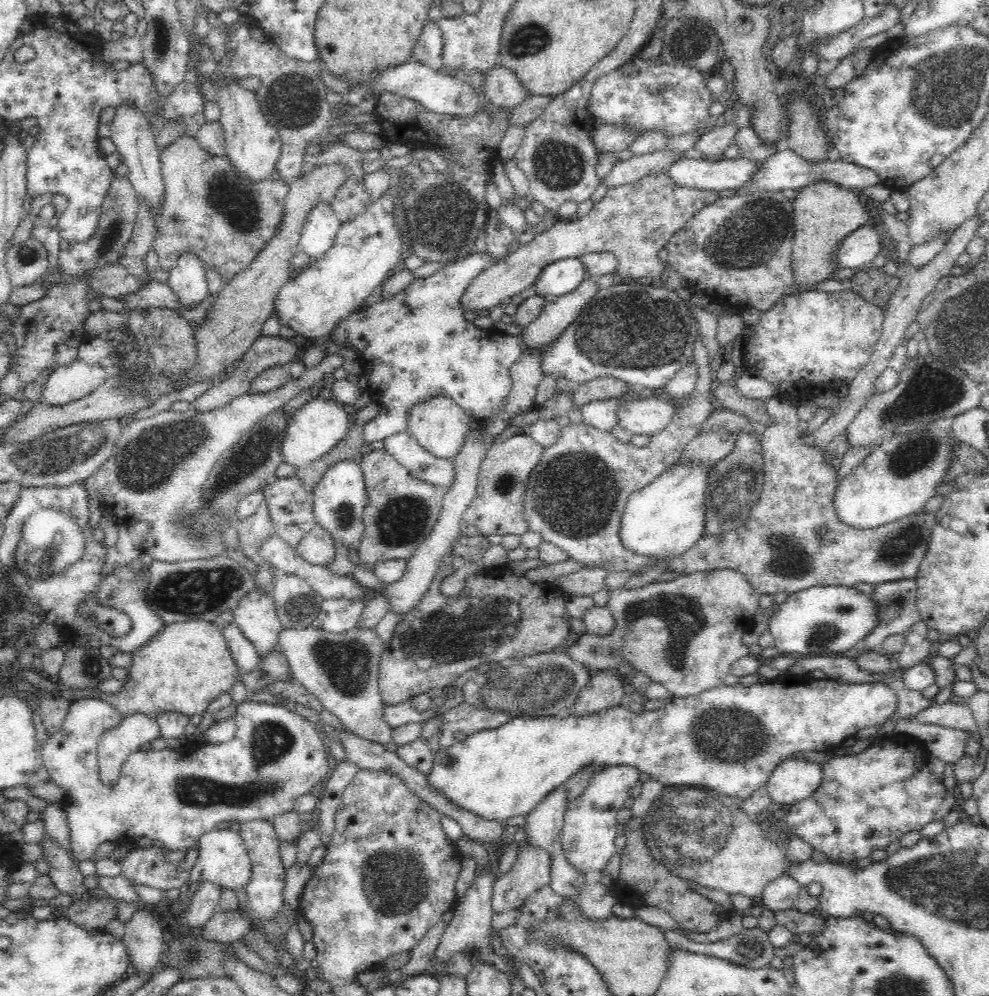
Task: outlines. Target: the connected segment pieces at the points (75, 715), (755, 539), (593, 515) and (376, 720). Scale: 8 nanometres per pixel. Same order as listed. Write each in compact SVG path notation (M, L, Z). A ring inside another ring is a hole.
M85 695L70 701L68 712L60 728L49 735L38 748L37 758L50 780L66 789L66 821L70 828L70 854L74 861L90 861L103 843L121 843L127 838L152 839L161 848L188 853L197 848L206 832L224 822L273 821L274 816L294 811L296 798L311 792L318 783L324 783L330 774L326 748L316 727L305 717L278 704L244 701L237 706L236 732L228 742L208 744L190 741L178 748L149 749L129 754L122 763L118 780L104 784L100 780L96 742L104 730L120 724L123 716L116 708L96 695Z
M768 398L764 400L770 424L757 431L765 480L759 499L750 511L748 520L736 530L721 535L702 535L684 554L667 559L667 570L682 575L710 569L732 569L741 572L748 582L762 594L785 592L787 595L810 587L845 586L854 584L885 583L914 579L918 564L926 554L930 530L935 524L935 513L918 513L902 517L875 529L856 529L842 522L834 511L834 490L838 486L836 471L828 466L822 452L807 445L800 438L798 407L789 400Z
M700 332L696 335L693 344L693 362L698 368L698 382L696 390L683 403L679 403L674 410L673 421L656 435L651 436L649 445L638 447L629 443L622 443L610 431L601 431L592 425L582 423L561 428L558 440L543 450L543 454L534 466L522 494L522 513L526 519L526 530L537 532L546 543L552 543L568 555L568 559L580 563L582 568L604 569L606 576L611 573L628 571L637 575L646 568L655 564L655 559L640 556L626 549L620 541L620 520L626 506L628 496L638 492L640 488L651 484L671 468L680 458L682 450L692 438L698 435L700 424L714 412L712 408L712 387L715 385L710 379L711 356L706 351Z
M306 626L282 628L277 648L288 661L290 674L310 694L316 695L322 708L337 716L355 735L385 745L394 739L394 729L382 720L382 700L378 688L379 662L384 644L375 628L352 628L340 634Z

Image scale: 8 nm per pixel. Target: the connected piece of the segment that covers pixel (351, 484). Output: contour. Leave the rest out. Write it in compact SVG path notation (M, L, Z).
M344 459L332 464L314 486L312 506L315 521L326 529L334 541L342 542L345 546L355 546L362 538L362 512L366 506L366 488L364 476L359 464L353 459Z

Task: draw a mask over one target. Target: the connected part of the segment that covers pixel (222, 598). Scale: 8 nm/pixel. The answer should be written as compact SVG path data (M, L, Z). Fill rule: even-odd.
M225 554L178 562L152 560L145 570L148 573L146 605L164 626L190 620L213 623L225 612L233 613L240 599L255 588L252 572Z

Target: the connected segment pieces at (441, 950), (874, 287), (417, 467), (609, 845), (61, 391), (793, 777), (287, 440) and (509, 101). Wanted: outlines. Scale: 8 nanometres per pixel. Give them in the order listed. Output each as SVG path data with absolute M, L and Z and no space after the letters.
M490 872L478 876L472 882L472 886L466 890L466 894L456 901L453 908L454 916L444 928L440 943L436 948L434 957L431 959L431 966L424 972L438 974L442 965L448 962L452 956L468 950L478 950L489 948L492 938L490 938L490 920L492 920L492 899L493 885L495 884L494 875Z
M869 265L856 269L849 280L851 289L880 308L882 314L886 310L889 298L898 290L901 283L898 276L888 275L882 268Z
M406 430L386 437L383 448L419 480L438 486L444 492L452 488L455 481L454 462L426 452Z
M628 765L607 766L596 772L586 786L574 798L574 802L568 804L564 819L560 841L566 859L570 864L582 872L602 871L613 857L616 857L615 840L618 811L624 806L624 801L630 796L630 788L638 782L638 769Z
M78 360L56 368L43 384L42 401L50 406L66 406L92 395L110 374L102 366L83 364Z
M789 758L781 762L765 784L773 802L789 806L813 794L823 779L822 765Z
M315 396L300 410L291 414L291 418L286 421L282 444L280 444L282 462L291 465L296 471L310 465L313 460L330 452L346 436L348 422L350 420L344 406L338 405L334 400L324 400Z
M498 66L488 70L485 78L485 96L496 106L515 109L530 96L513 70Z

